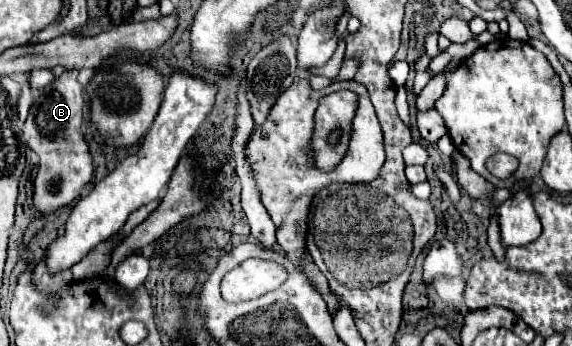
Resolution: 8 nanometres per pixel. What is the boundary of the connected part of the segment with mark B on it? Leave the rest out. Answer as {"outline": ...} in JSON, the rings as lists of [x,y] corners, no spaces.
{"outline":[[[78,71],[62,73],[60,79],[50,83],[46,91],[34,101],[22,129],[28,147],[40,157],[40,169],[34,181],[34,207],[38,209],[38,215],[70,205],[80,197],[84,185],[92,181],[92,155],[88,141],[82,135],[84,99],[76,77]]]}

